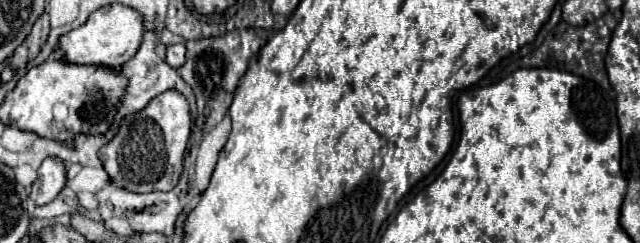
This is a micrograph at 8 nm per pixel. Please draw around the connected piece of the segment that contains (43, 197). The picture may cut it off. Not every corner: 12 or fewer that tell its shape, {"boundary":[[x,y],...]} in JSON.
{"boundary":[[43,160],[31,200],[45,206],[65,186],[65,166]]}

